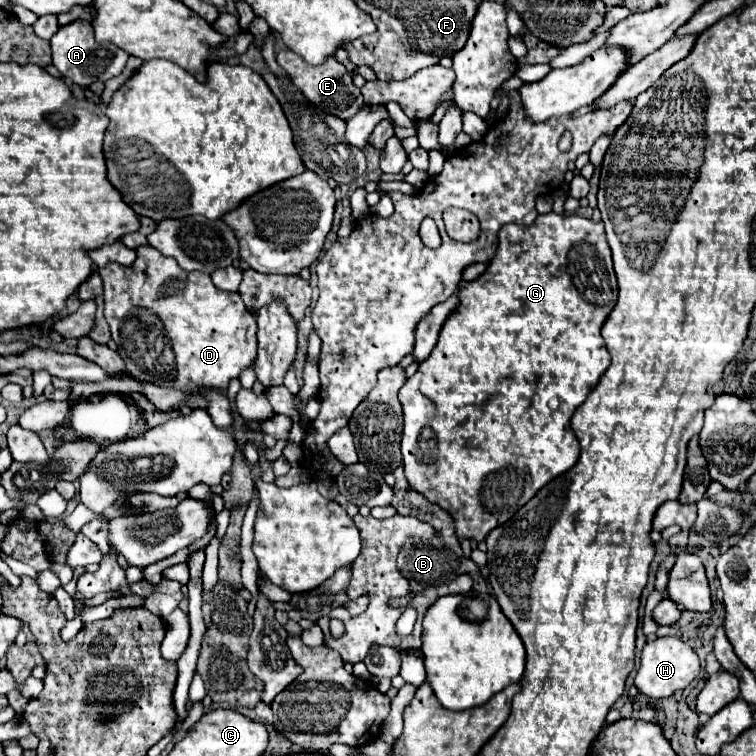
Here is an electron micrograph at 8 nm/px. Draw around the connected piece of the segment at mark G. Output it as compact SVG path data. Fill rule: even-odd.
M555 212L539 214L531 226L507 224L499 230L497 252L493 260L487 264L487 270L479 278L471 282L463 282L457 296L459 296L459 306L445 320L439 332L437 346L433 348L429 358L423 360L423 364L419 364L419 370L413 374L413 378L407 378L407 382L399 390L399 402L403 408L401 452L403 452L405 476L411 482L411 488L415 488L417 492L423 492L429 500L437 502L443 510L447 510L453 516L459 538L475 538L479 542L493 528L507 522L547 482L567 472L579 458L579 440L573 434L569 420L575 408L587 398L591 388L595 388L601 374L611 364L611 356L601 338L601 326L617 302L617 278L613 272L611 248L605 238L605 226L603 222L593 222L577 214L569 216L569 214L555 214ZM553 398L559 400L557 408L551 408L549 404Z

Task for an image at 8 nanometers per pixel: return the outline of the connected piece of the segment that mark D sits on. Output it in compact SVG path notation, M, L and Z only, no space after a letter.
M149 244L137 248L137 260L131 266L111 262L97 272L103 278L105 320L111 326L111 338L117 344L117 352L129 362L127 370L135 372L135 378L183 390L195 390L199 386L227 388L231 378L237 378L243 368L253 364L257 356L255 314L247 310L237 292L231 294L215 288L209 274L183 270L179 268L177 260L163 256Z

